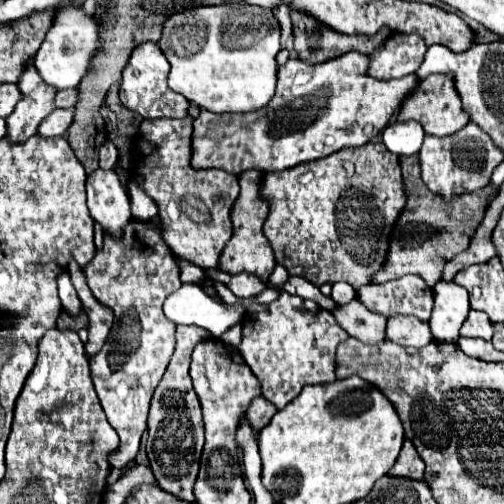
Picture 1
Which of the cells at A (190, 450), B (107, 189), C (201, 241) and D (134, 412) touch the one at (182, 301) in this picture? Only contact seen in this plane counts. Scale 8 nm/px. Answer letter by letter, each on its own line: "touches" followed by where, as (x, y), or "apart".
A: touches (198, 327)
B: apart
C: apart
D: touches (163, 303)

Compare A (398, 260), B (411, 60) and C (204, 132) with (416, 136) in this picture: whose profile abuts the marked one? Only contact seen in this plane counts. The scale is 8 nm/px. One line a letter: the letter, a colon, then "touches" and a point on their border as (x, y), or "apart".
A: touches (409, 156)
B: apart
C: touches (386, 125)

